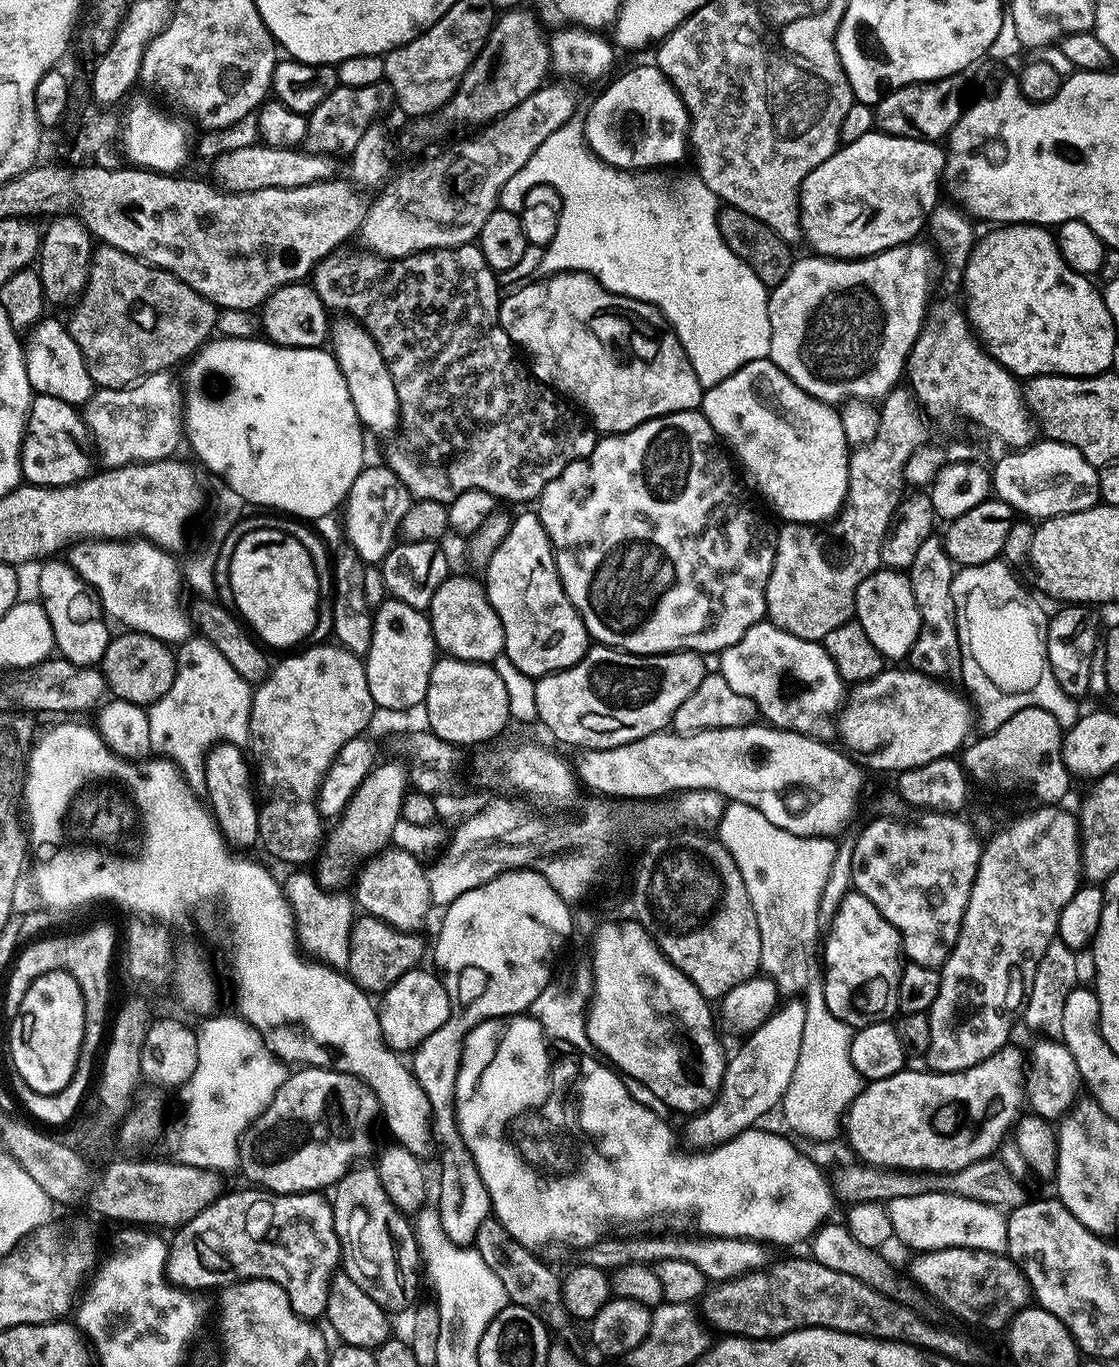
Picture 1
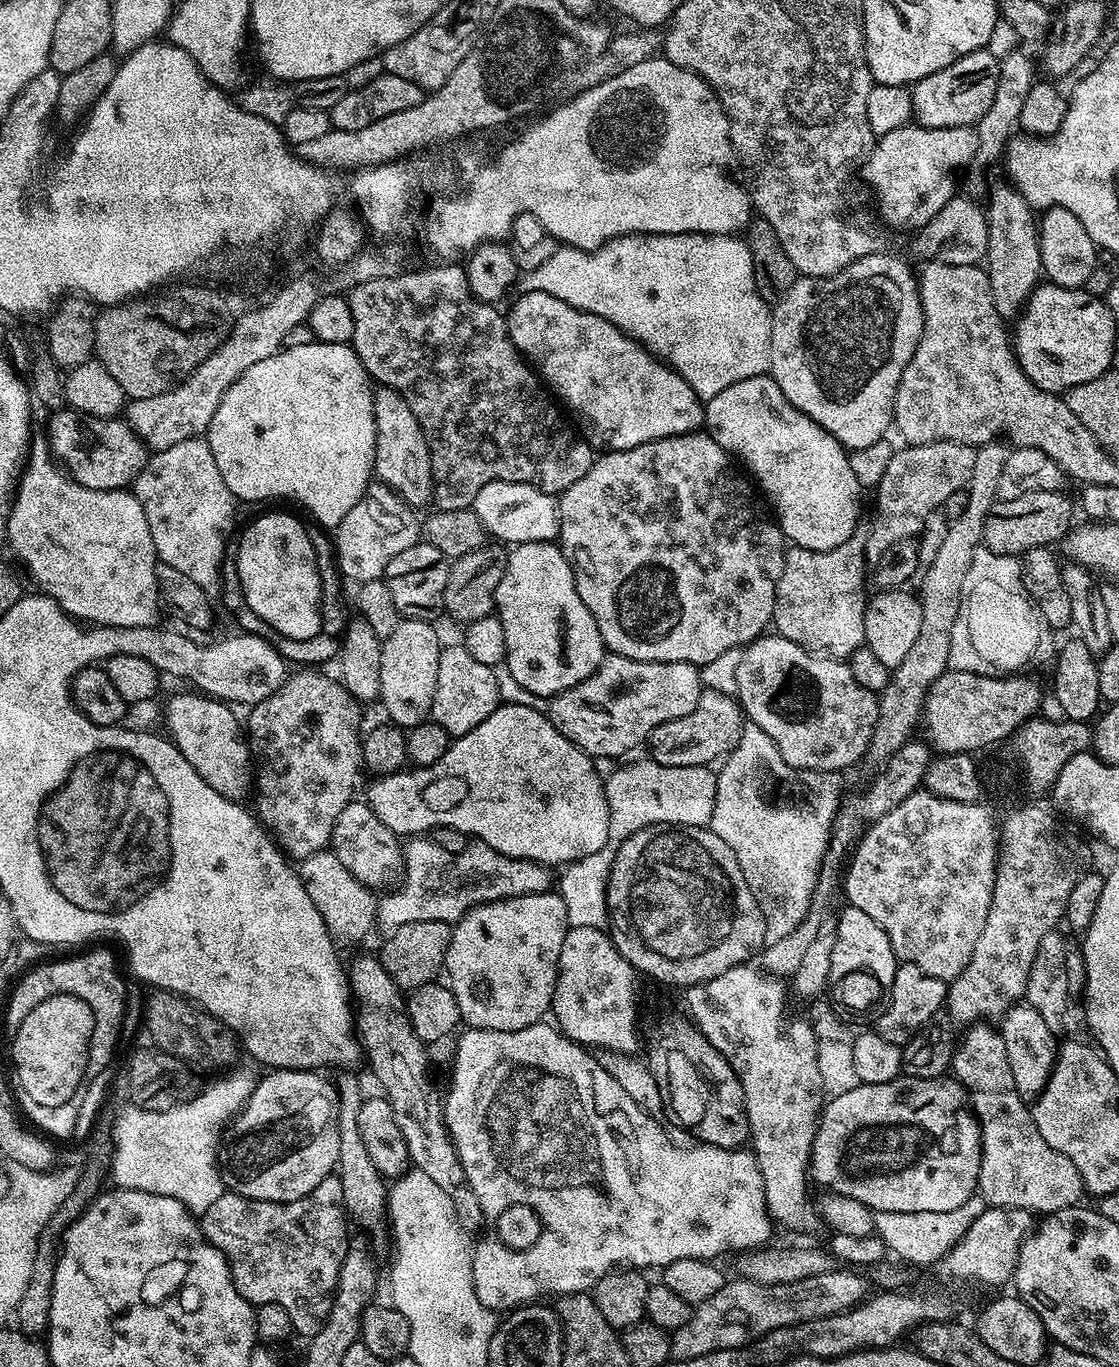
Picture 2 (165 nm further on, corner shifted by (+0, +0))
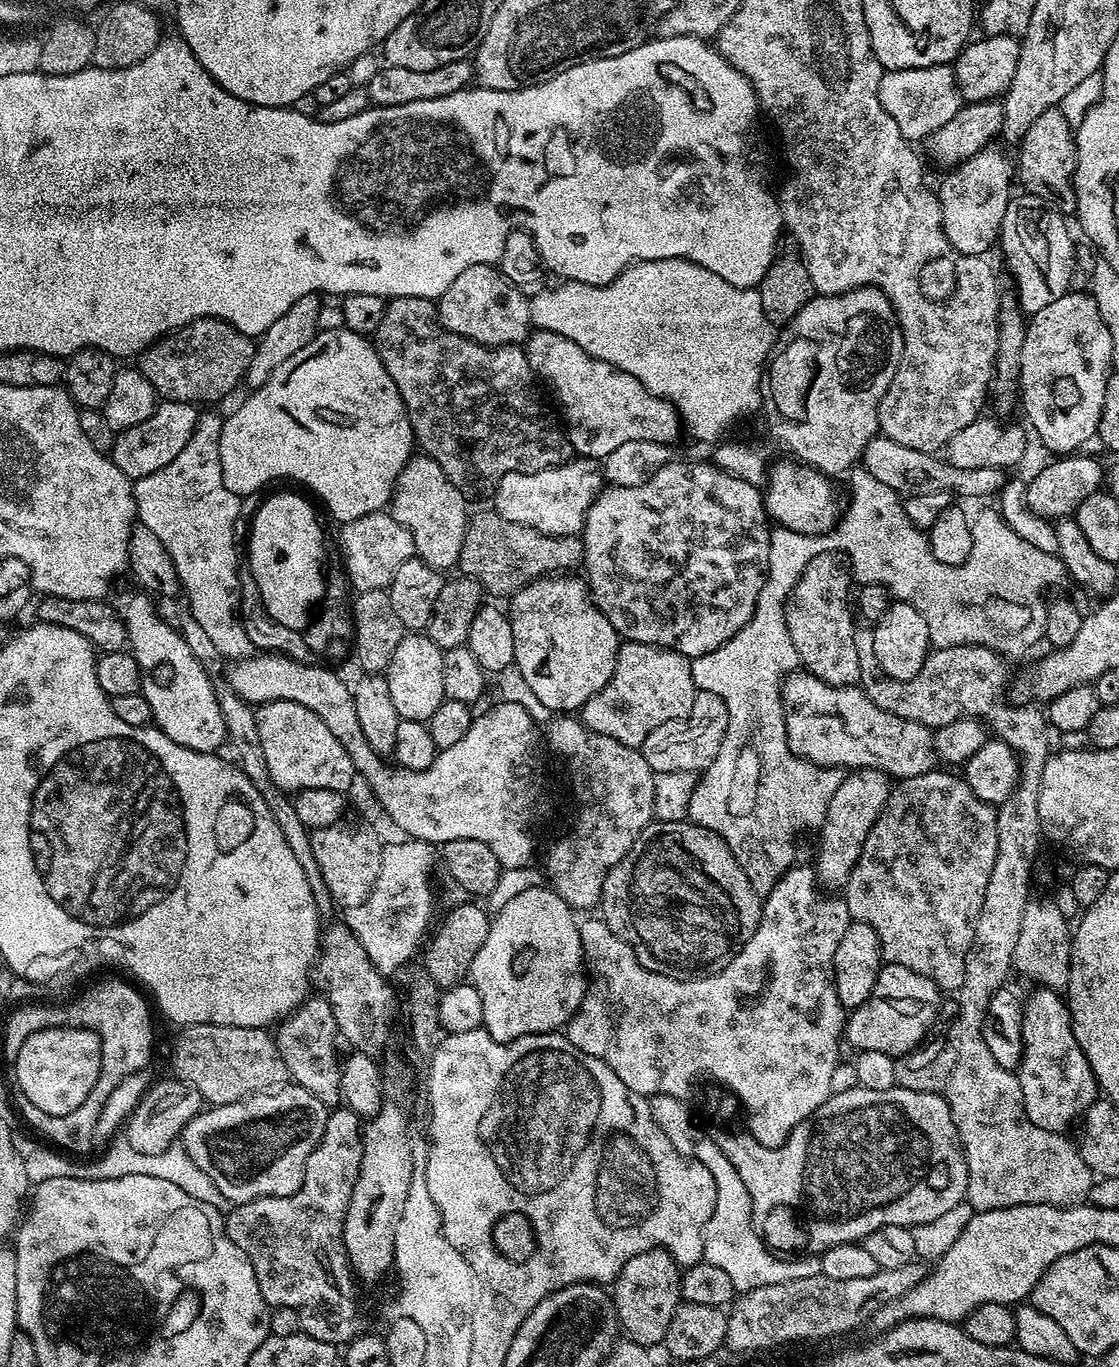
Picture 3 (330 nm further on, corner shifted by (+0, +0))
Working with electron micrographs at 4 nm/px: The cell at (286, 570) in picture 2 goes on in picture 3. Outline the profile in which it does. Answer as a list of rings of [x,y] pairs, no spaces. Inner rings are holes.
[[[280,492],[262,501],[248,532],[248,556],[246,552],[246,566],[254,574],[254,582],[258,582],[258,594],[262,594],[270,618],[295,632],[308,627],[314,609],[324,599],[326,583],[324,532],[312,509],[313,501],[304,496]]]

